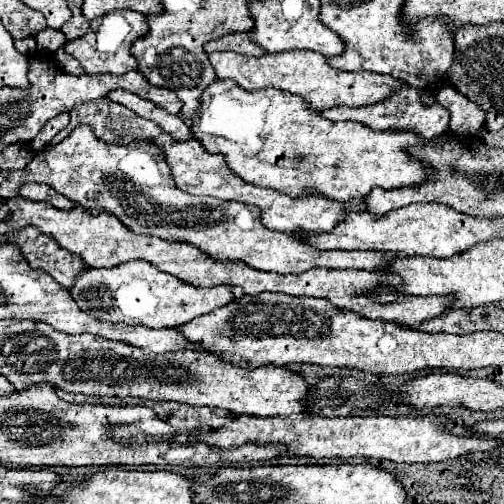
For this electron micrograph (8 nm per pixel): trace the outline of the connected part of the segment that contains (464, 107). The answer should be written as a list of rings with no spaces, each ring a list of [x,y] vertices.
[[[444,85],[436,101],[450,111],[450,131],[456,135],[476,135],[486,125],[486,115],[480,107],[460,95],[452,85]]]

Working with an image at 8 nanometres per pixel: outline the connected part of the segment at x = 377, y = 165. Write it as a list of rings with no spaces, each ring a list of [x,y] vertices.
[[[216,79],[204,89],[194,123],[190,123],[190,131],[208,153],[222,155],[228,169],[234,175],[240,175],[240,179],[244,179],[246,183],[280,189],[288,195],[300,195],[304,189],[308,189],[318,191],[328,199],[348,201],[350,197],[362,199],[362,195],[368,195],[368,191],[372,191],[374,187],[396,189],[418,185],[424,179],[424,165],[412,159],[406,151],[406,147],[410,145],[426,143],[424,139],[416,139],[416,135],[406,131],[378,133],[354,121],[328,121],[320,113],[310,111],[306,103],[298,99],[298,95],[288,95],[280,89],[246,91],[230,79]]]

